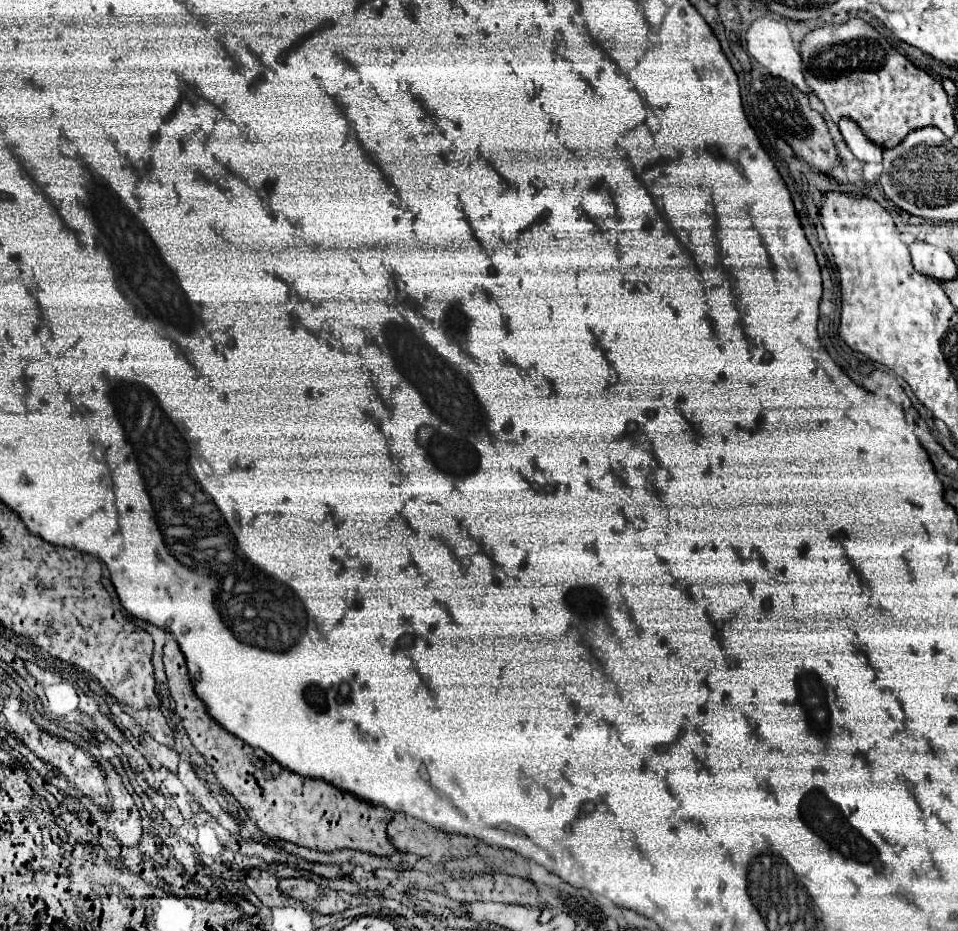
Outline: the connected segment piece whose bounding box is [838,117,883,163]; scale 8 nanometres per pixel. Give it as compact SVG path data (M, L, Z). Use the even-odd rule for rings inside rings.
M846 117L846 119L842 119L842 121L838 123L838 127L840 127L840 133L842 133L846 145L850 147L850 151L858 160L864 163L882 162L882 148L872 143L854 121L850 121L850 119Z

